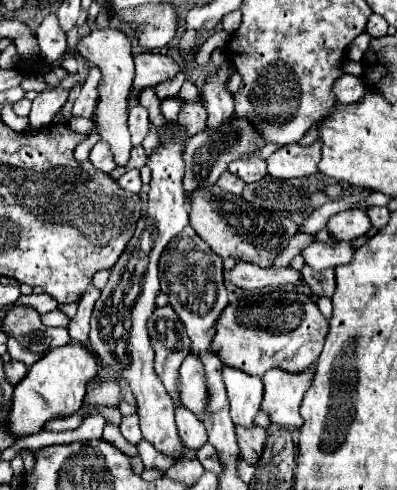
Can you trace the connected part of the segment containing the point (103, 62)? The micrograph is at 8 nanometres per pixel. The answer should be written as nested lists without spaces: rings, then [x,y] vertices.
[[[105,28],[105,30],[93,30],[89,36],[83,36],[77,42],[77,52],[89,60],[91,64],[97,64],[103,80],[99,86],[99,100],[97,100],[97,114],[95,114],[95,128],[101,132],[101,140],[109,142],[115,162],[119,166],[125,166],[131,152],[131,140],[129,140],[129,128],[127,128],[127,110],[129,110],[129,96],[133,86],[133,54],[131,54],[131,42],[127,38],[125,30]]]

